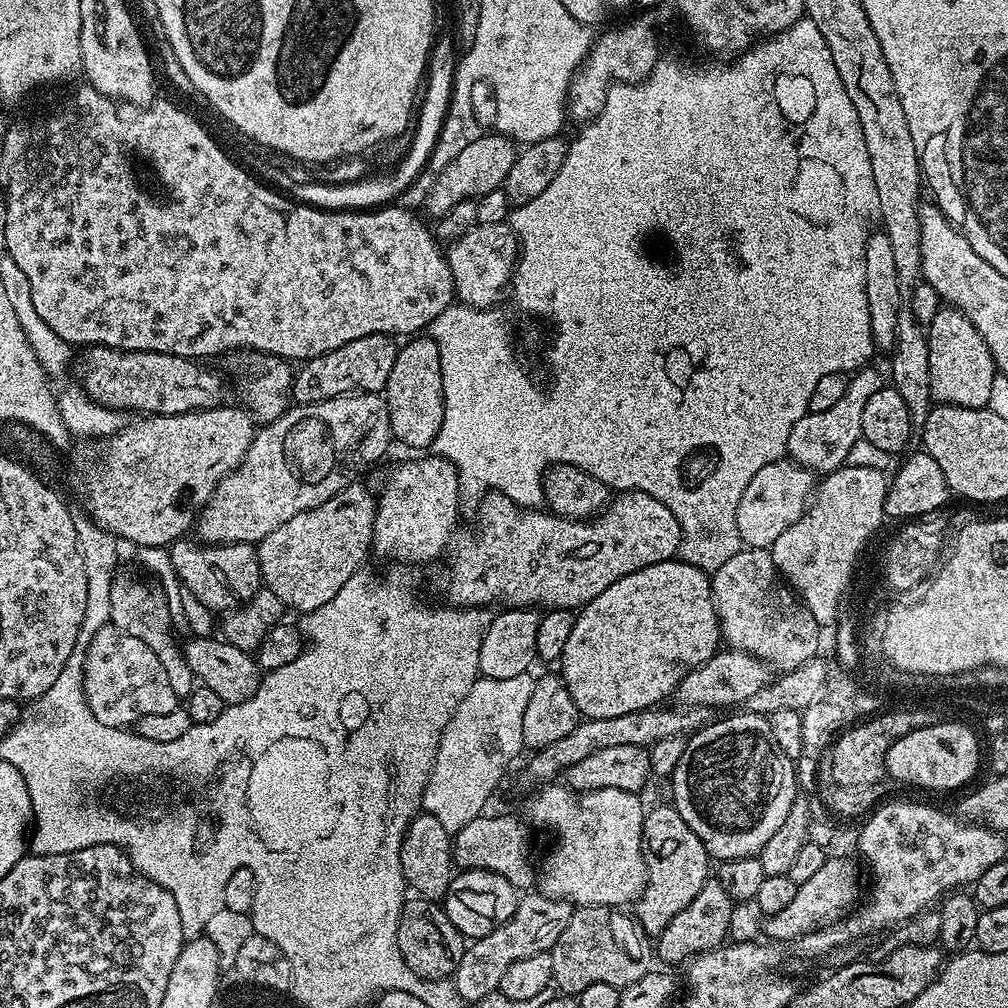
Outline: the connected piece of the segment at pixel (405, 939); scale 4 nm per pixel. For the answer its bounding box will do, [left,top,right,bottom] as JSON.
[398,898,465,980]

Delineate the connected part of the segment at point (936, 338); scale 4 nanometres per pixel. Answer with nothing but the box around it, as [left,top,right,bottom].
[926,308,998,408]

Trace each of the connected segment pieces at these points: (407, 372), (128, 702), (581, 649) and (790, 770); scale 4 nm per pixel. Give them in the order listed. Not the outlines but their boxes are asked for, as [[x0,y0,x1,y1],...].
[[382,334,444,450],[84,622,178,728],[558,558,722,720],[671,710,798,862]]

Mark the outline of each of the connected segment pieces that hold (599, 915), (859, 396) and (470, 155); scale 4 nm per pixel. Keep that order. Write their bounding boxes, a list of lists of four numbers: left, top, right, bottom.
[[550,904,650,997],[787,366,886,474],[428,134,518,218]]

